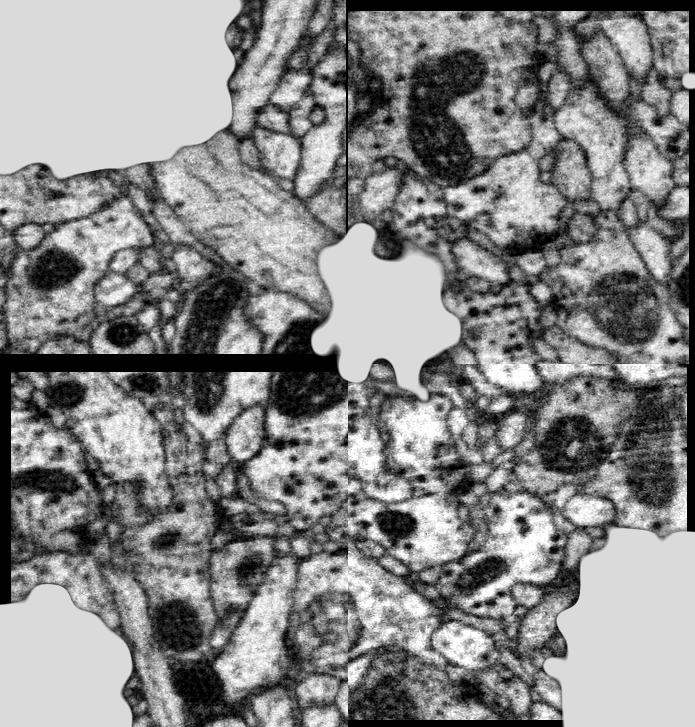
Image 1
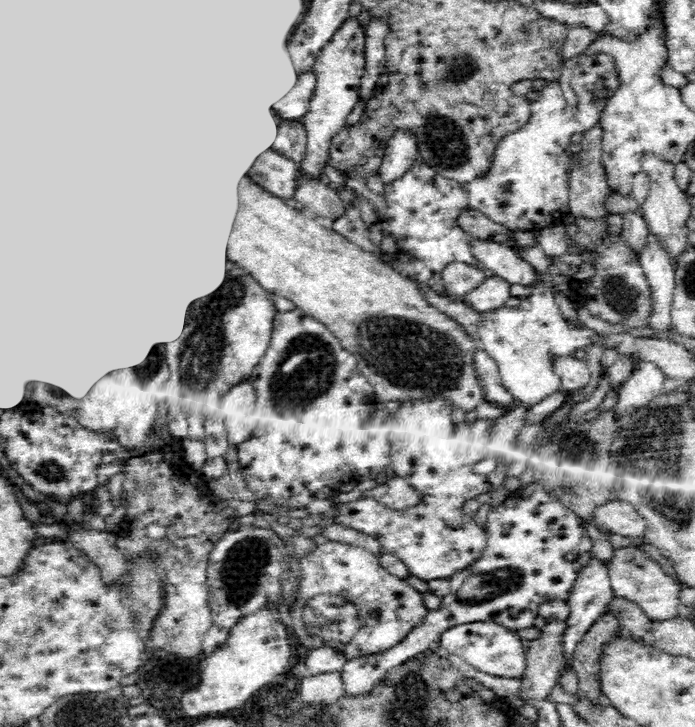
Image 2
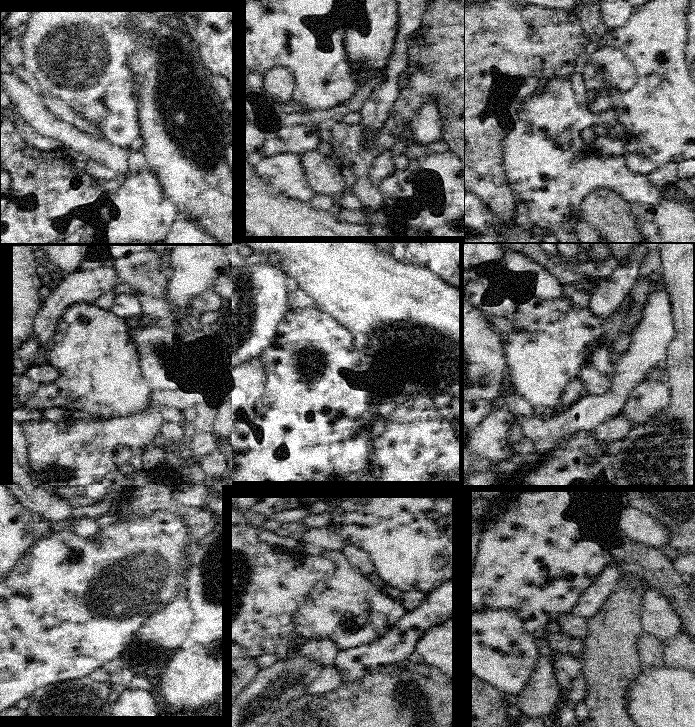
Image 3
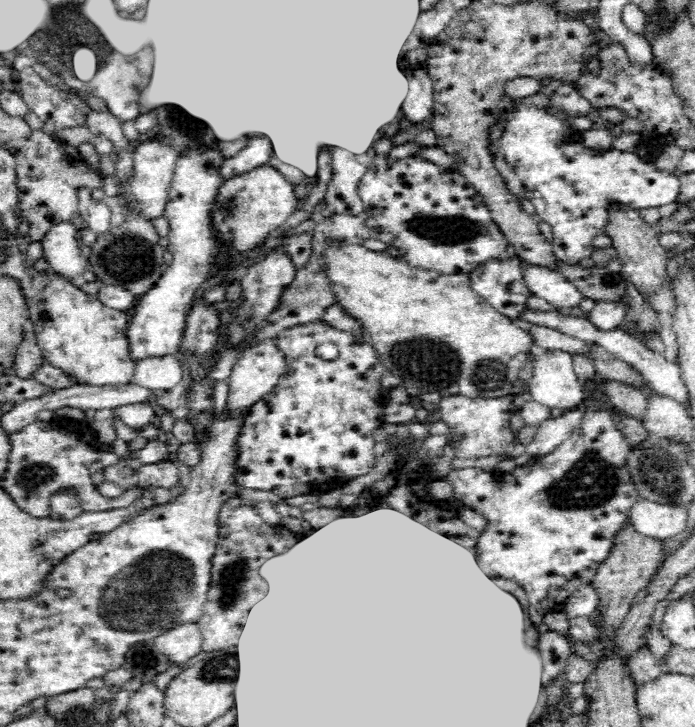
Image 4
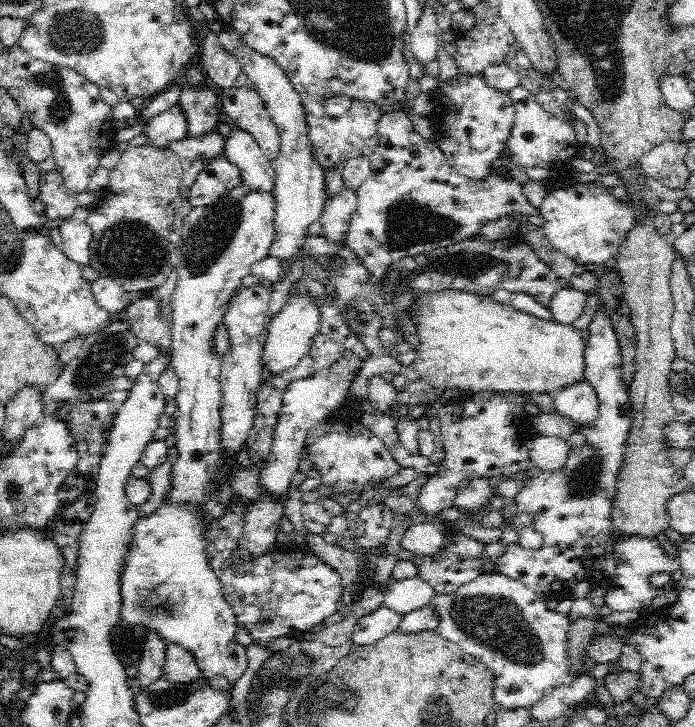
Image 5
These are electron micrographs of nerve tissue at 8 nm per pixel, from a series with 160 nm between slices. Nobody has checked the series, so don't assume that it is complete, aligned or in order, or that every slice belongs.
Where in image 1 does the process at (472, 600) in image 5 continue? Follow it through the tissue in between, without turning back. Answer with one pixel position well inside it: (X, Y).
(460, 644)

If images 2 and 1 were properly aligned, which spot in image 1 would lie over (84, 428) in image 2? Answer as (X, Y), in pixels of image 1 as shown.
(89, 435)

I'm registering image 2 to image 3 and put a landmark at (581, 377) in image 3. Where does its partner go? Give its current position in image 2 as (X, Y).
(577, 375)

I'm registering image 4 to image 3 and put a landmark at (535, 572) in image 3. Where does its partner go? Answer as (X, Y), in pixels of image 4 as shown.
(527, 565)

